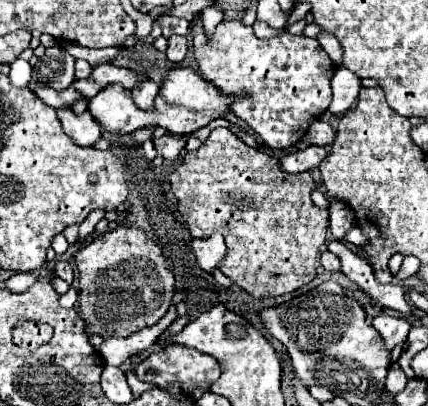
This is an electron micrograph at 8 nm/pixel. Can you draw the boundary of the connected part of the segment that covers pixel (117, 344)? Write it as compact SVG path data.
M176 292L172 298L170 309L166 311L166 315L152 327L146 327L130 337L124 339L116 339L116 337L106 337L100 345L100 355L104 357L104 361L108 365L116 365L120 367L126 359L130 359L132 355L148 349L150 345L154 345L154 339L158 339L158 333L164 333L172 321L178 317L176 313L176 305L182 301L182 295Z

